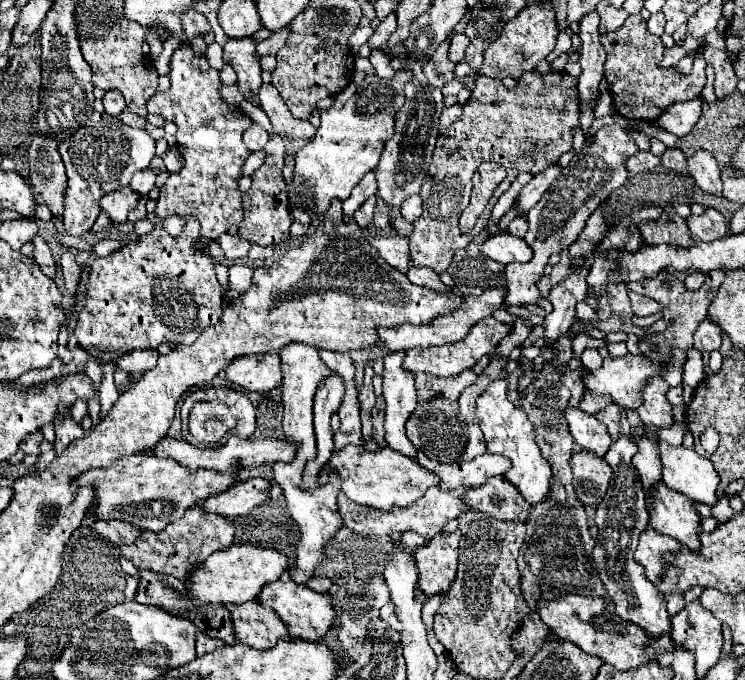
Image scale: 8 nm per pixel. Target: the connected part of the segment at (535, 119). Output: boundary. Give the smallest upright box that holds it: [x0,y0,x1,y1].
[410,72,580,272]

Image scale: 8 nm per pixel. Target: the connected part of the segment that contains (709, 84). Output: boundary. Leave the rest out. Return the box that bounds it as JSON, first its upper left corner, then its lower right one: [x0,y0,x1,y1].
[701,64,717,102]

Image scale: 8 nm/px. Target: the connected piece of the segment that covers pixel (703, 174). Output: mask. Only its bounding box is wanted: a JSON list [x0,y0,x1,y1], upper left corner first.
[688,150,722,196]

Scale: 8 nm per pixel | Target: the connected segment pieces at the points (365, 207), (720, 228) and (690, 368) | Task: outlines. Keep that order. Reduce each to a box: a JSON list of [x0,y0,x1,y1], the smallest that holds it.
[[354,196,376,228],[688,210,728,242],[684,350,706,388]]

